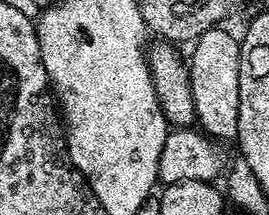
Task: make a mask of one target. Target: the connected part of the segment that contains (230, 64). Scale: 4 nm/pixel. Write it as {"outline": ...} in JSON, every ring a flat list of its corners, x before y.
{"outline":[[219,26,207,30,202,37,196,39,191,48,192,55,189,54,188,57,188,76,197,124,206,135,218,141,235,140,238,129,238,104,241,101,238,86,240,42,237,36,234,37,225,29]]}

